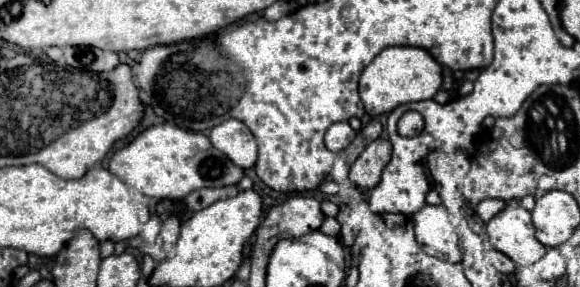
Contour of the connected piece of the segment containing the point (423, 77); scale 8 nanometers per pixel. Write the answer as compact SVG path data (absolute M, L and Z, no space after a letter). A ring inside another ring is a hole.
M386 47L382 53L374 57L374 61L360 75L360 99L366 107L366 113L378 117L382 113L390 113L402 103L408 101L424 101L434 99L442 85L442 67L440 63L420 47Z

